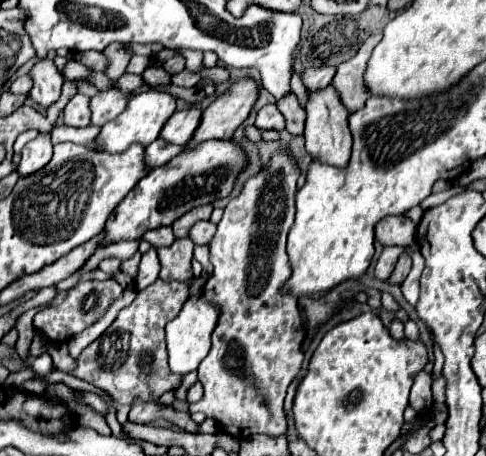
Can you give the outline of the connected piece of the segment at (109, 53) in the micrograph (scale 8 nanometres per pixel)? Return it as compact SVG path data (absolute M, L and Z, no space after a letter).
M109 45L109 47L103 51L103 55L109 59L107 75L109 75L113 81L119 79L119 77L125 73L125 67L127 67L127 63L129 63L129 59L131 59L131 53L127 53L123 47L125 47L125 45Z

